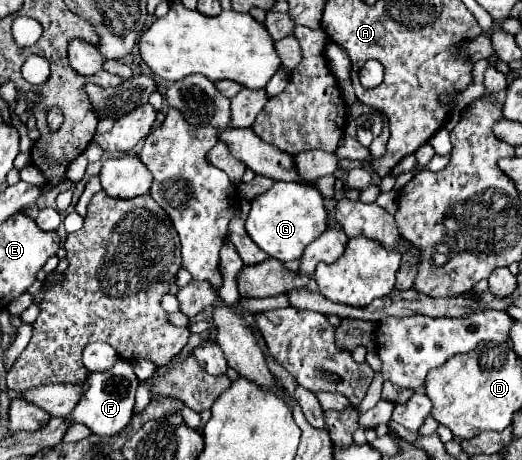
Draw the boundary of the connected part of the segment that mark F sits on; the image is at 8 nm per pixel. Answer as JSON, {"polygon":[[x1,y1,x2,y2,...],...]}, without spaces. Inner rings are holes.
{"polygon":[[119,359,111,369,101,371,101,373,89,373,87,379,87,389,81,393,79,403,75,405,75,409,65,417,71,423,81,423,87,429,91,429,91,433,95,435,117,435,119,431,123,431,131,417,133,417,133,405,135,405,135,391,137,391,139,379,133,373,133,367,129,361]]}

